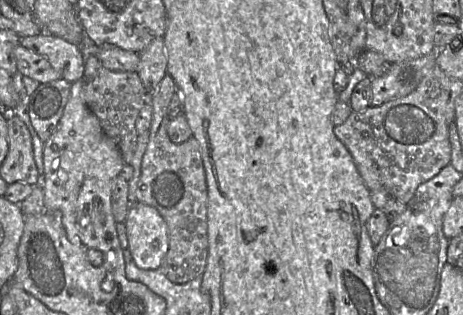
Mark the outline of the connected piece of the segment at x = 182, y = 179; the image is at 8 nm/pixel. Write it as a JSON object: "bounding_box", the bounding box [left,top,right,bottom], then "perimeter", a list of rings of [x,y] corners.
{"bounding_box":[136,74,208,284],"perimeter":[[[166,74],[151,98],[153,108],[149,128],[149,142],[141,163],[141,175],[137,184],[136,199],[139,203],[154,207],[168,227],[169,248],[161,269],[173,283],[184,284],[204,273],[208,257],[207,184],[201,150],[198,141],[189,140],[176,144],[167,134],[170,121],[168,106],[177,87]]]}

